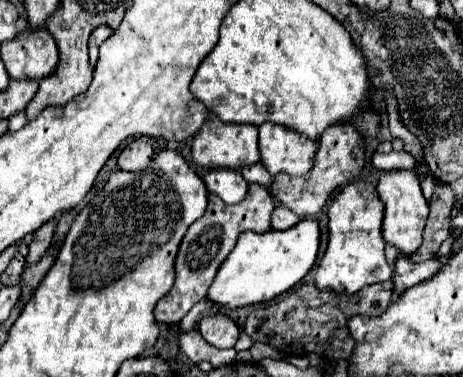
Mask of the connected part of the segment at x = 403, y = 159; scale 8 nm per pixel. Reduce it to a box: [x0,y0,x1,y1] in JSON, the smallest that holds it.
[372,151,415,171]

